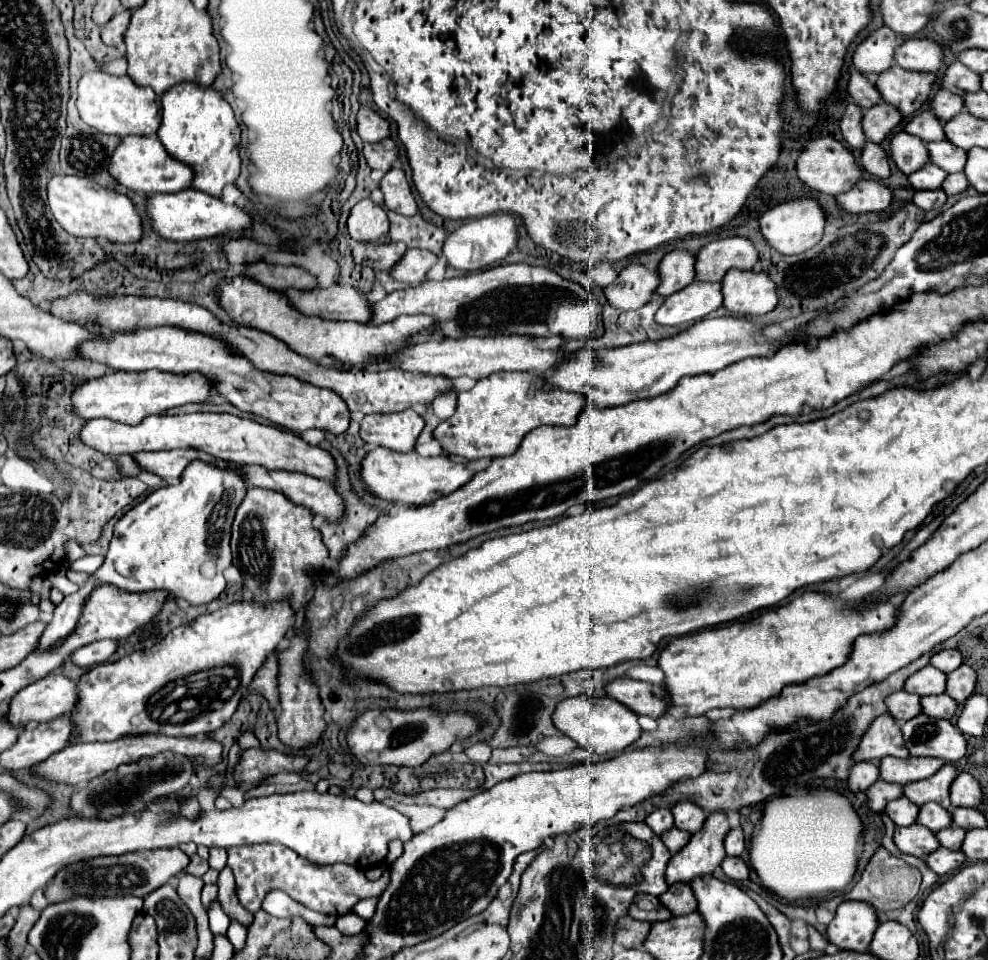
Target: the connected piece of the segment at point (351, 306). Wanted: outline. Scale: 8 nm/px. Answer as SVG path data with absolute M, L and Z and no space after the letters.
M332 285L328 289L312 291L284 291L290 303L304 315L316 315L322 319L350 319L368 323L372 317L372 303L350 285Z

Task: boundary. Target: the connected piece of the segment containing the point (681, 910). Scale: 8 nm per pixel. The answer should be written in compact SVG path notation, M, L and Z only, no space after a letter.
M690 883L670 885L670 889L660 895L660 901L672 915L688 915L696 911L696 905L698 905Z

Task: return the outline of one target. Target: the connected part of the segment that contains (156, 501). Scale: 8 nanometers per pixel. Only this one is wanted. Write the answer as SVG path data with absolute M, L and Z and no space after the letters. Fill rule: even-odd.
M194 461L184 469L178 485L166 485L152 491L142 503L130 509L114 527L114 537L106 553L104 565L90 575L84 587L64 597L38 641L36 653L46 653L68 637L80 619L84 601L96 585L116 585L122 591L166 589L186 599L190 605L206 605L214 601L226 587L222 571L230 565L230 525L238 503L244 499L248 485L234 469L216 469ZM112 561L112 565L110 565Z

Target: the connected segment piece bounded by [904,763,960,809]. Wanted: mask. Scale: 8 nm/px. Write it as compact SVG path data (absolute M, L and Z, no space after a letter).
M946 763L936 775L928 777L928 779L922 779L922 781L916 781L916 783L910 783L910 785L904 785L904 795L916 803L916 805L924 805L928 801L934 801L934 803L940 803L942 807L950 807L950 785L952 781L958 777L958 769L950 763Z

